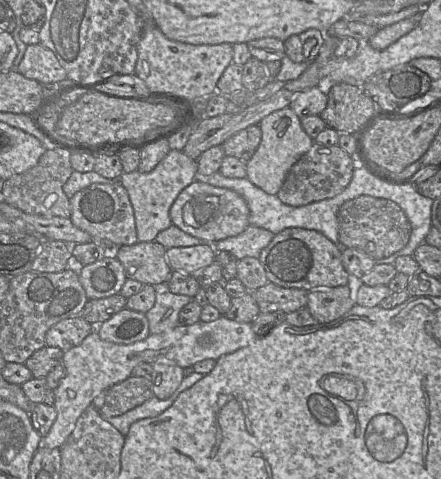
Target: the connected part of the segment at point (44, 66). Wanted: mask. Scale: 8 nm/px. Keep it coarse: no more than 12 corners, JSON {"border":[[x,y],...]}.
{"border":[[27,45],[16,71],[40,84],[67,78],[54,53]]}

